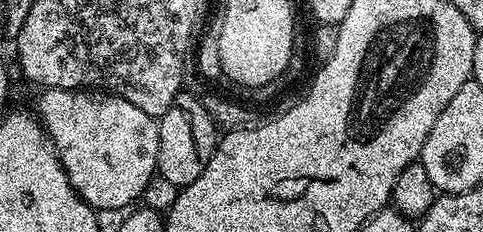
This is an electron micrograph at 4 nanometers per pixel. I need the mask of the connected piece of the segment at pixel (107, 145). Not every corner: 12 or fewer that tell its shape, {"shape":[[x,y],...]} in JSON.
{"shape":[[46,88],[36,115],[73,189],[128,209],[158,121],[100,90]]}

